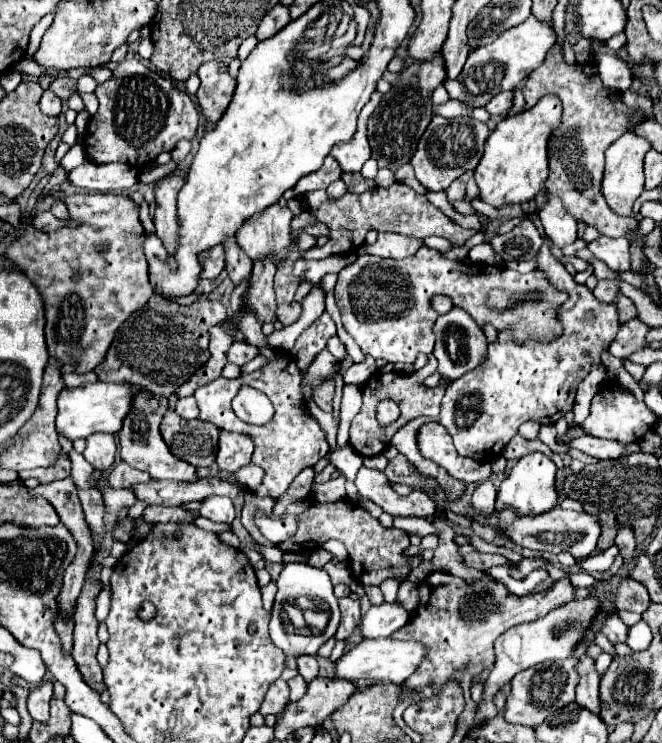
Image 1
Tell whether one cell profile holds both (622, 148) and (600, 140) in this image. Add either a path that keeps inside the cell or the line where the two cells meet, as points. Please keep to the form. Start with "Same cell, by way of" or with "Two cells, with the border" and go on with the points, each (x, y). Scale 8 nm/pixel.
Two cells, with the border (632, 216), (625, 217), (616, 214), (608, 206), (601, 189), (606, 150), (620, 136), (627, 132), (632, 122), (639, 123)

